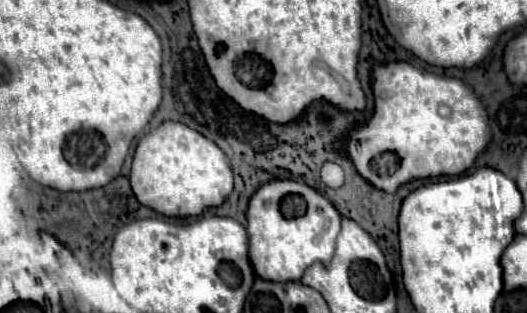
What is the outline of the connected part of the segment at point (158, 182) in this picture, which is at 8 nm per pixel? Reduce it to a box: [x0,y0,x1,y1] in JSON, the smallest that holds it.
[130,122,234,218]

